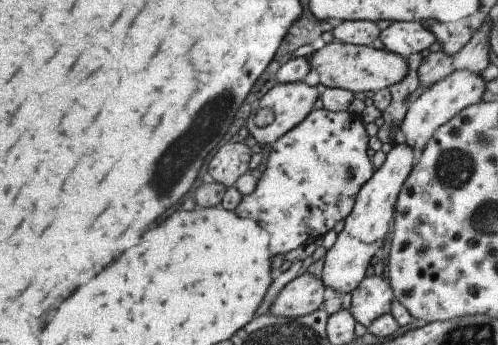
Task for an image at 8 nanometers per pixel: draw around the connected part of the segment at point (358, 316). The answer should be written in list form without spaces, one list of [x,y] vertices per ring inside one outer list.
[[[383,277],[364,278],[352,291],[350,313],[356,322],[368,328],[375,319],[390,313],[390,302],[396,300],[391,290],[391,282]]]

